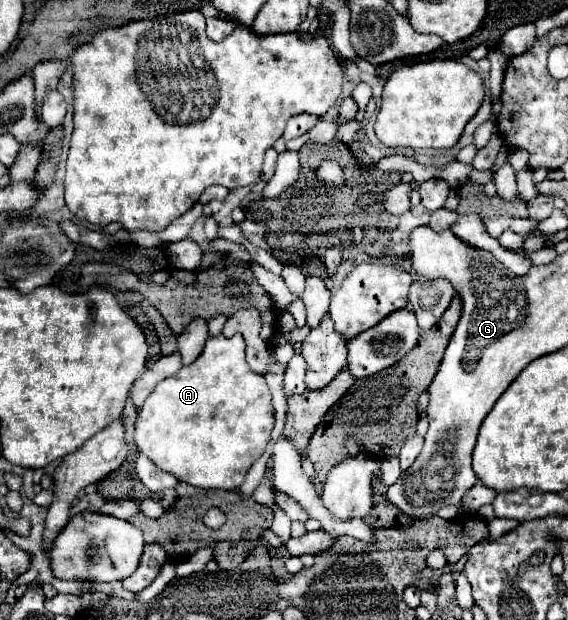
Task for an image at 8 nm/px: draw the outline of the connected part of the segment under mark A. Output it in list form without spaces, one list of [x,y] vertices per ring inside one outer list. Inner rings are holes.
[[[222,334],[210,336],[202,354],[192,364],[180,368],[172,378],[162,380],[146,398],[136,420],[136,444],[160,470],[198,488],[234,490],[242,484],[248,468],[264,454],[274,428],[272,396],[264,376],[248,368],[244,348],[246,342],[240,334],[232,338],[224,338]]]

